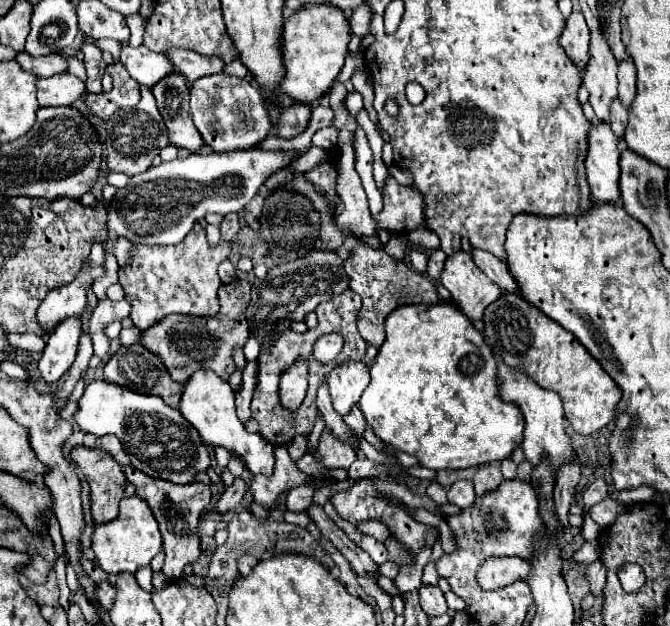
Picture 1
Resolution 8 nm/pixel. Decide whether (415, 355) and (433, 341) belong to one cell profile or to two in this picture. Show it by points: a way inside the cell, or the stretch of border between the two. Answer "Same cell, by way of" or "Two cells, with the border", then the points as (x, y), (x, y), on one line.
Same cell, by way of (427, 361)

